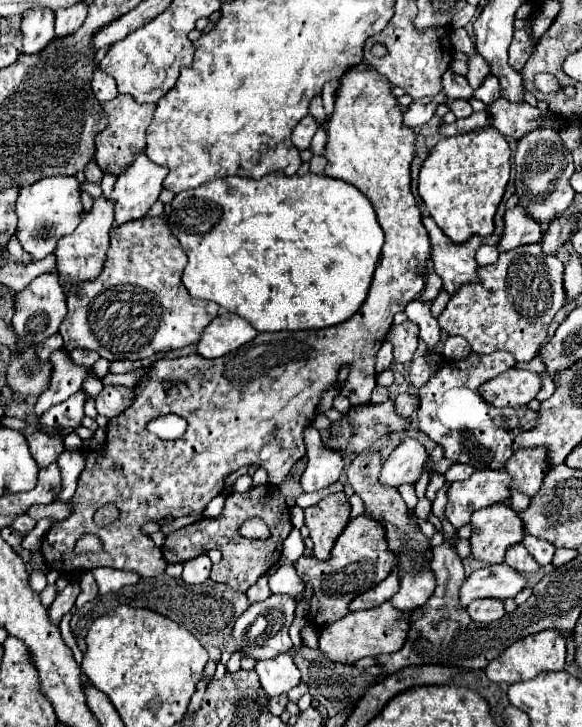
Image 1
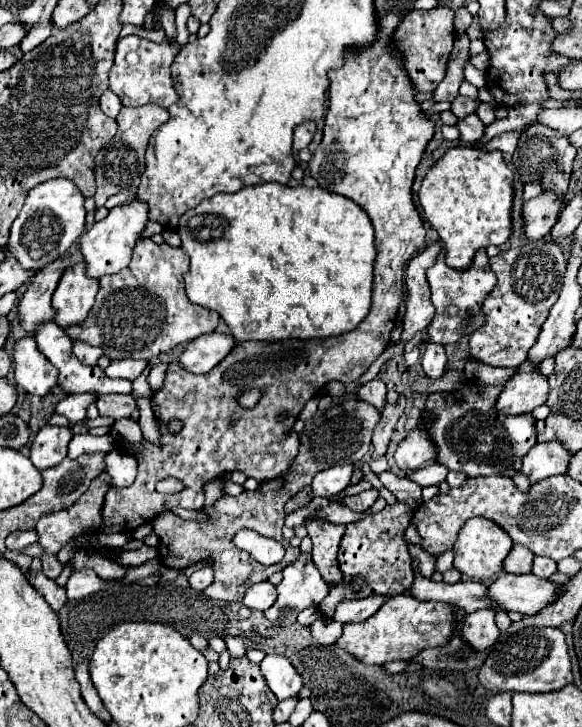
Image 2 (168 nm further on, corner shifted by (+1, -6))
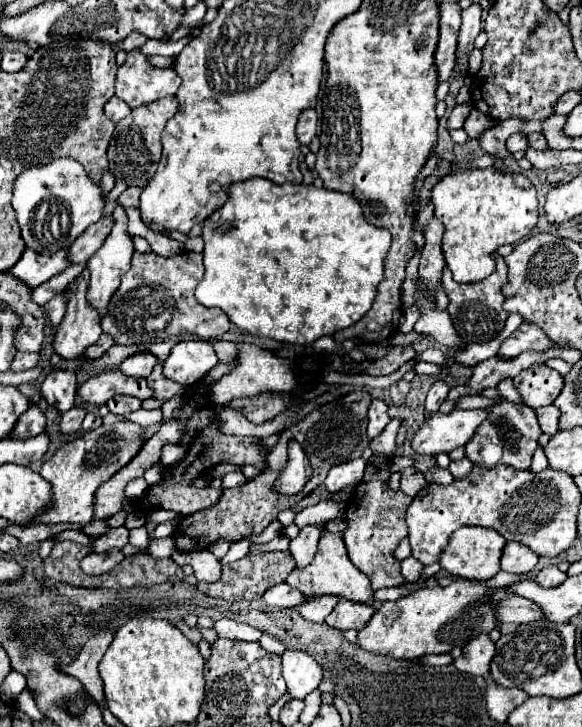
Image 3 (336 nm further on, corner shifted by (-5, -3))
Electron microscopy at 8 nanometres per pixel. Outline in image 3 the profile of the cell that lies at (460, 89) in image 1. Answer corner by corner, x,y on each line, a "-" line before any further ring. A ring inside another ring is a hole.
472,106
470,116
464,122
464,130
468,132
468,136
470,138
478,138
478,134
482,134
482,130
486,130
490,126
494,126
492,118
486,118
486,114
482,114
476,106

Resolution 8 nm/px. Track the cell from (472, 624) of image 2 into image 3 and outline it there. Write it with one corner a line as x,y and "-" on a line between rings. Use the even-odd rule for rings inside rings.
486,632
478,634
476,638
472,638
462,648
462,656
454,660
454,666
460,672
468,672
468,674
488,678
490,660
494,656
494,650
496,650
496,644
490,640
490,634
486,634

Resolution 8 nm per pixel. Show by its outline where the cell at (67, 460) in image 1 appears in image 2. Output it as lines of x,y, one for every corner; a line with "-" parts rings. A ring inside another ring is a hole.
74,435
70,445
68,445
68,457
76,459
84,453
96,453
96,451
106,451
106,449
114,449
114,437
112,435
102,435
102,437
94,437
94,435

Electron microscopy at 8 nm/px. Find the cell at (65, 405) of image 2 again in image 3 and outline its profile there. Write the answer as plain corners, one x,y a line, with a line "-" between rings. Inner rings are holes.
118,368
104,370
104,372
88,378
78,388
78,396
80,396
82,404
88,408
98,408
98,406
106,404
110,398
114,398
116,394
136,396
140,400
152,398
152,390
146,386
144,378
124,376

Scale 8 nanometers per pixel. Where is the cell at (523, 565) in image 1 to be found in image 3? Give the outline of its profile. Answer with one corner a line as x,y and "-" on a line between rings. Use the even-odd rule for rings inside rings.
508,542
502,552
502,570
510,574
528,574
538,564
538,554
534,554
528,546
518,542

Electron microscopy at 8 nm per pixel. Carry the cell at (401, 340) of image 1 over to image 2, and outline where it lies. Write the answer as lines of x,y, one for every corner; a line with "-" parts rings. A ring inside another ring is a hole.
440,241
428,245
422,253
414,255
406,267
406,315
404,315
404,333
402,339
410,341
418,331
424,331
434,317
426,269
436,263
438,253
442,251

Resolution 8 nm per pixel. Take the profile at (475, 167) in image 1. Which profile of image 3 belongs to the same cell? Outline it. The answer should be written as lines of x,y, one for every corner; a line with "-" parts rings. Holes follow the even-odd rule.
496,168
458,170
444,176
430,196
434,216
444,224
444,258
456,282
478,282
494,272
490,254
502,244
518,244
538,222
538,200
524,174
504,174

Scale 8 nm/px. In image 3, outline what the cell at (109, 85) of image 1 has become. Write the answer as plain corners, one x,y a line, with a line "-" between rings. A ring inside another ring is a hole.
112,96
112,98
106,102
104,112
106,112
106,116
108,116
112,122
120,122
122,118
126,118
126,116
130,114
130,106
128,106
124,100
120,100
118,96

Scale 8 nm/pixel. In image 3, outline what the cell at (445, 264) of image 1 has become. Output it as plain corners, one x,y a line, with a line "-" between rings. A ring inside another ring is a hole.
492,254
494,262
496,262
496,270
480,280
480,282
474,282
474,284
458,284
452,274
450,274
450,268
446,266
444,272
442,272
442,286
444,286
444,292
450,300
448,304
448,314
452,318
452,324
458,332
458,336
462,338
464,344
472,344
472,342
488,342
488,340
494,340
502,328
504,328
504,322
508,318
508,314
502,310
502,292
500,288
506,284
506,274
508,274
508,266
504,262
504,258
500,254

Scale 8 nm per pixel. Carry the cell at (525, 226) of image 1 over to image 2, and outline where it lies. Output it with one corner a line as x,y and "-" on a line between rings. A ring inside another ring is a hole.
544,191
542,195
524,203
524,233
530,241
538,241
546,237
558,221
558,213
564,207
564,199
556,197
552,191

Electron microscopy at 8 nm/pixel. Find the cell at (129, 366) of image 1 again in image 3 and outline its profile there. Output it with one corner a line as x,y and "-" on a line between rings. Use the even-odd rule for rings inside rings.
148,350
146,352
140,352
140,354
134,354
130,358
126,358
122,364
120,364
120,372
126,374
126,376
140,376
140,378
146,378
152,368
158,364
156,356
152,356

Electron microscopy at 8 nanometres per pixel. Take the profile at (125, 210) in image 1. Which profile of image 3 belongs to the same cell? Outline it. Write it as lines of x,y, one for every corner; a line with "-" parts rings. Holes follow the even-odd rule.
116,208
114,214
114,226
112,226
112,232
108,234
106,242
102,244
102,248
86,262
86,268
90,270
90,286
88,286
88,294
86,298
90,300
90,304
94,308
98,308
98,312
102,314
102,310
106,310
108,302
110,302
110,296
114,294
114,290
120,286
120,278
130,270
130,258
134,254
134,244
132,244
132,236
128,232
128,216
126,216
126,210
124,208

